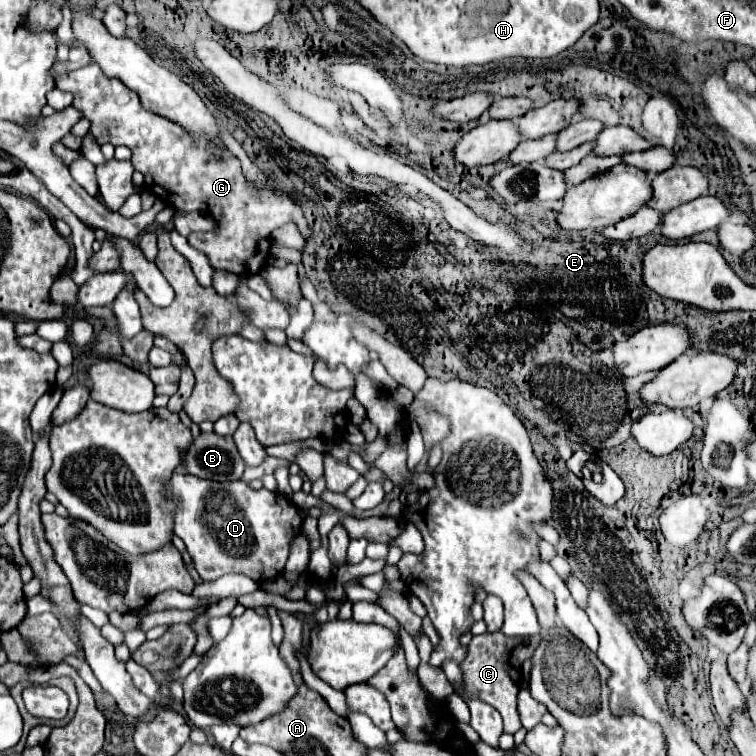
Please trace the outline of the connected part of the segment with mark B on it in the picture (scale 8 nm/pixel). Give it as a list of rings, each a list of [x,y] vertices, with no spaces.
[[[202,433],[192,439],[184,461],[186,471],[200,479],[234,481],[244,473],[244,459],[240,457],[230,435],[220,437],[216,433]]]

